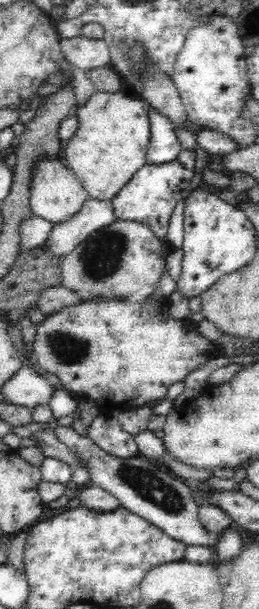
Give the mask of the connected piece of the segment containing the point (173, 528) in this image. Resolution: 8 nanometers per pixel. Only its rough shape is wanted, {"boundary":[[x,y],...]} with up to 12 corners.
{"boundary":[[58,426],[94,486],[186,546],[212,548],[182,480]]}

